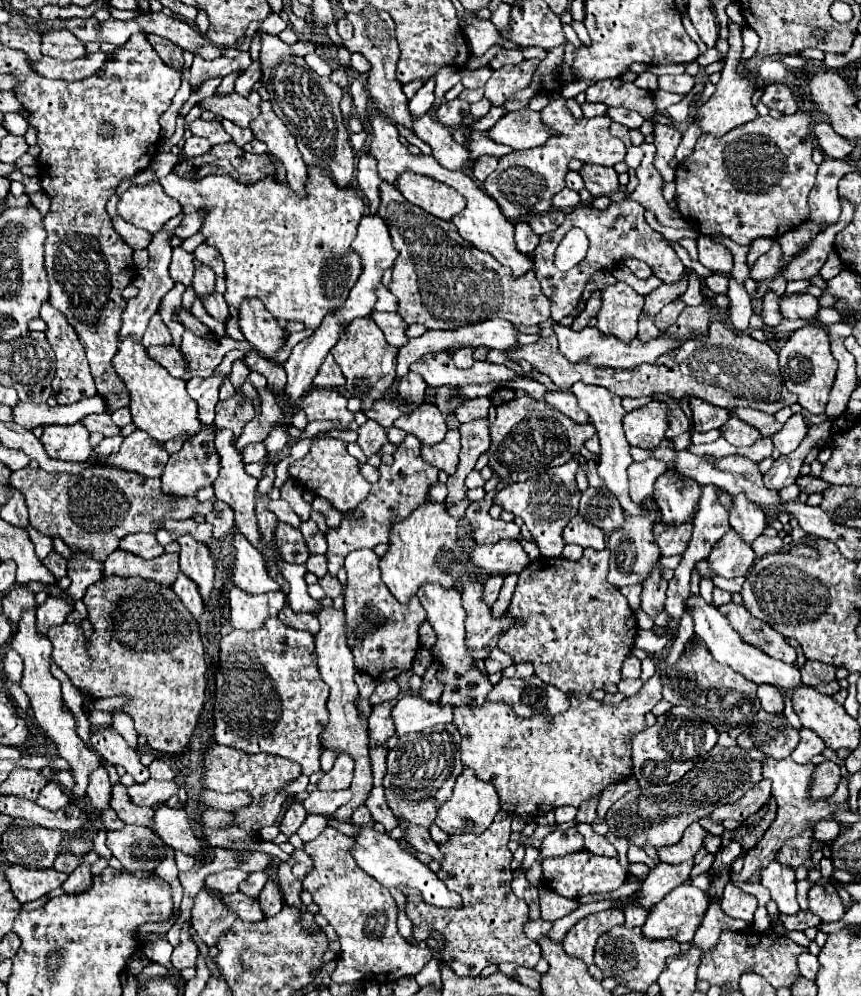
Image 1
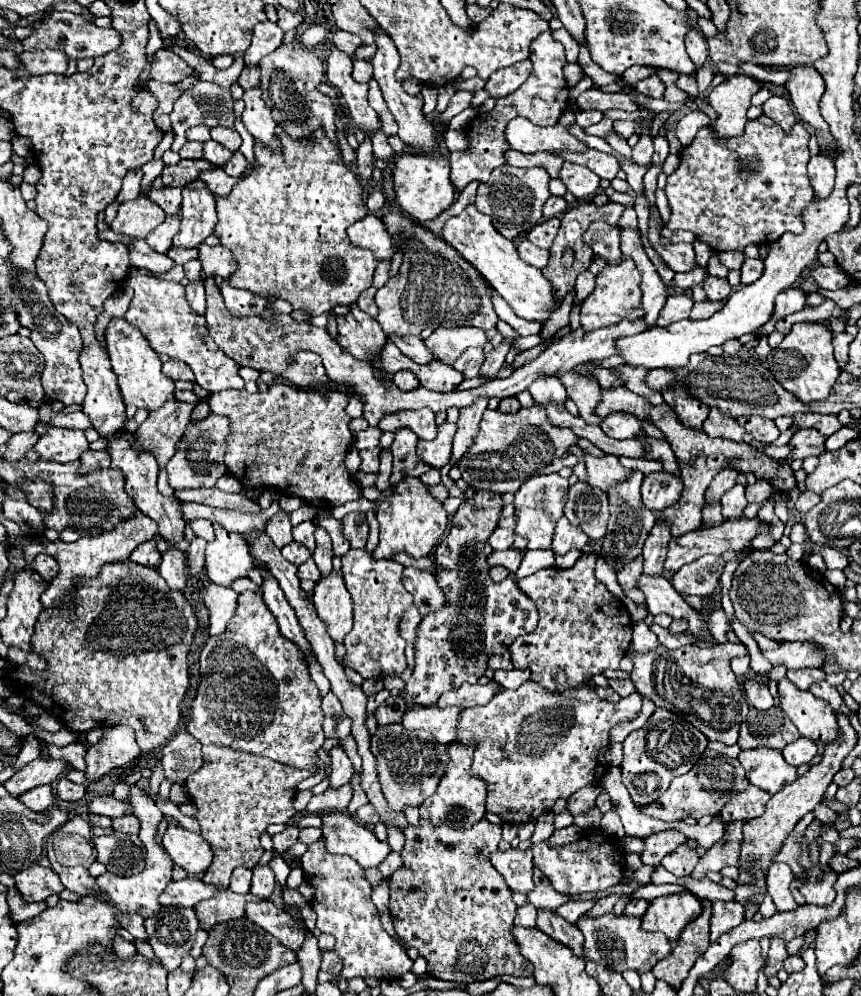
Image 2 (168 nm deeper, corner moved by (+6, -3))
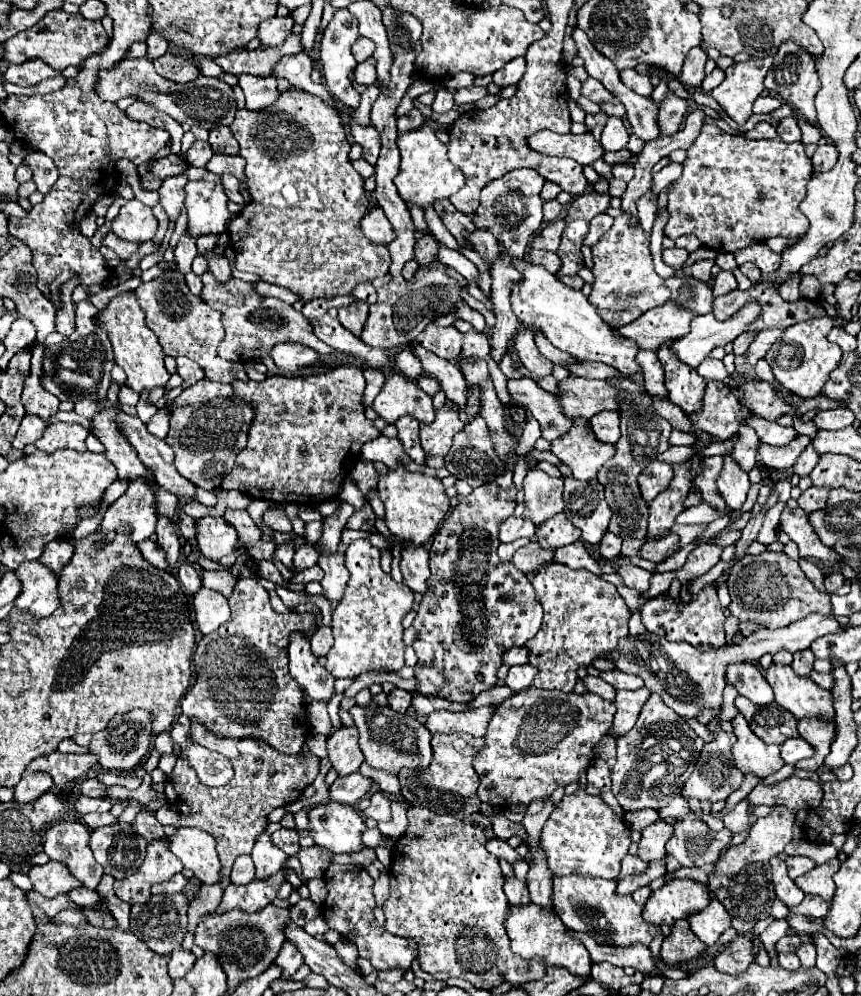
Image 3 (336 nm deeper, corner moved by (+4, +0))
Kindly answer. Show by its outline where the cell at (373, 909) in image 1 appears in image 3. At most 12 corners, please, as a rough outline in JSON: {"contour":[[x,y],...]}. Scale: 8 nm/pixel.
{"contour":[[331,863],[321,905],[329,929],[377,971],[409,969],[417,943],[377,925],[373,879]]}

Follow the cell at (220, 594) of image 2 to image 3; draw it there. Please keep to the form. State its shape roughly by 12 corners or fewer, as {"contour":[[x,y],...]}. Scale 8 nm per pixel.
{"contour":[[207,587],[195,593],[195,621],[203,635],[231,617],[227,597]]}

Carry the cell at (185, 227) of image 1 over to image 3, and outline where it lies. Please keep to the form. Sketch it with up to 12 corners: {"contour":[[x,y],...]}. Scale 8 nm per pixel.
{"contour":[[219,175],[185,185],[187,235],[227,229]]}

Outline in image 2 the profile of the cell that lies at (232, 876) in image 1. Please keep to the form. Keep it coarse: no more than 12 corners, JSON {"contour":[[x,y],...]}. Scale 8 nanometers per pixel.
{"contour":[[195,876],[171,882],[165,904],[195,908],[197,902],[211,898],[219,890]]}

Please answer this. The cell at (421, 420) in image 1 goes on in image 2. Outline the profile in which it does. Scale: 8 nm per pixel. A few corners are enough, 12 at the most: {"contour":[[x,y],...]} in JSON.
{"contour":[[403,410],[379,422],[383,432],[411,428],[423,440],[437,436],[431,410]]}

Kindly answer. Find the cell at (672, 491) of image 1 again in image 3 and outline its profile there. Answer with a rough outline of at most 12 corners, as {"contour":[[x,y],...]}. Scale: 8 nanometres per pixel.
{"contour":[[649,463],[639,475],[641,497],[649,503],[669,487],[671,465]]}

